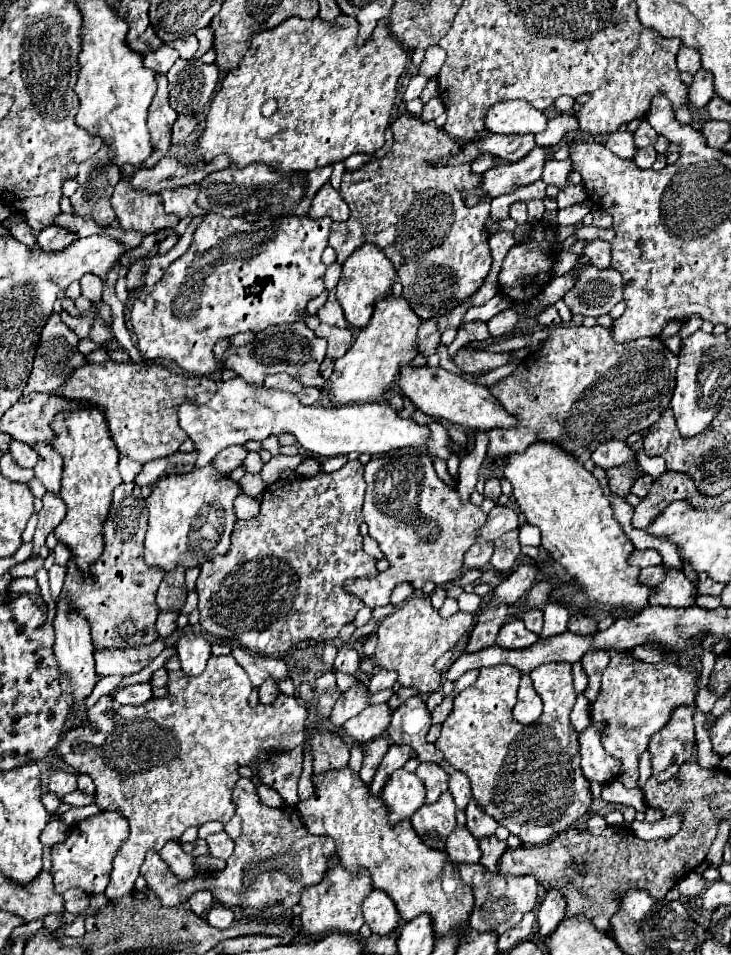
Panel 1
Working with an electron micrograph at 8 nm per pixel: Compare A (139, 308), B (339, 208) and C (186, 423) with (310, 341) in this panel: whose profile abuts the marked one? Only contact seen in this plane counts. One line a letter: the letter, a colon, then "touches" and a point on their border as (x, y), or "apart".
A: touches (276, 324)
B: apart
C: touches (249, 381)

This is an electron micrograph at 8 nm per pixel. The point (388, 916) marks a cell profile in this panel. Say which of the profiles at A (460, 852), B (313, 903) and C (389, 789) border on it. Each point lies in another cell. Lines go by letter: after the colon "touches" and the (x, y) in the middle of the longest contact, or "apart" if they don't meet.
A: apart
B: touches (362, 904)
C: apart

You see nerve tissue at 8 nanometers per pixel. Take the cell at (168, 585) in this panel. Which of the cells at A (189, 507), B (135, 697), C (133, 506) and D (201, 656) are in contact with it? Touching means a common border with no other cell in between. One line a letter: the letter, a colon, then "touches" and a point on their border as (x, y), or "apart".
A: touches (175, 567)
B: apart
C: touches (157, 591)
D: apart

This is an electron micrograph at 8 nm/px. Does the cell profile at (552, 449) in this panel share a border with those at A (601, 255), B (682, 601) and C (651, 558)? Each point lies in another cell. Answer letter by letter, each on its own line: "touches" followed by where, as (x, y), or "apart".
A: apart
B: touches (650, 594)
C: touches (629, 561)

